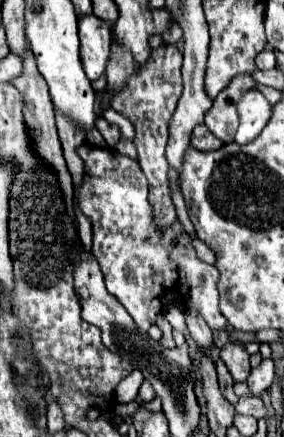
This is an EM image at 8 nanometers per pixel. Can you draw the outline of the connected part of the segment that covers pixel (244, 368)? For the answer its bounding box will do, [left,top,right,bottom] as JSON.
[220,342,250,382]

